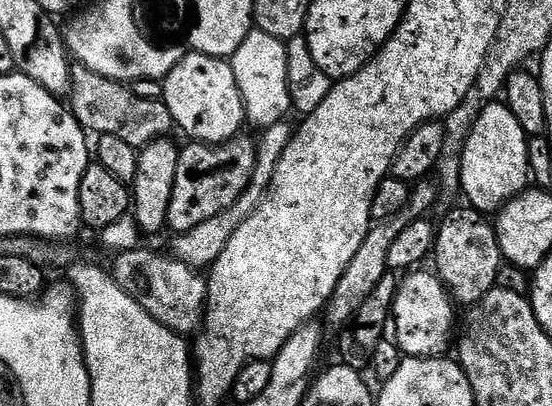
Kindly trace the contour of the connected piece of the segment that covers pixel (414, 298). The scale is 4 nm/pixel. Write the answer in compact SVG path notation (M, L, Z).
M412 271L407 274L405 281L399 282L396 290L396 298L392 304L392 315L390 318L391 328L396 328L394 340L400 347L400 352L405 358L410 357L444 357L447 354L448 344L453 344L454 329L452 324L456 321L456 313L452 310L453 298L450 296L444 282L440 280L435 272L420 273L424 271Z

